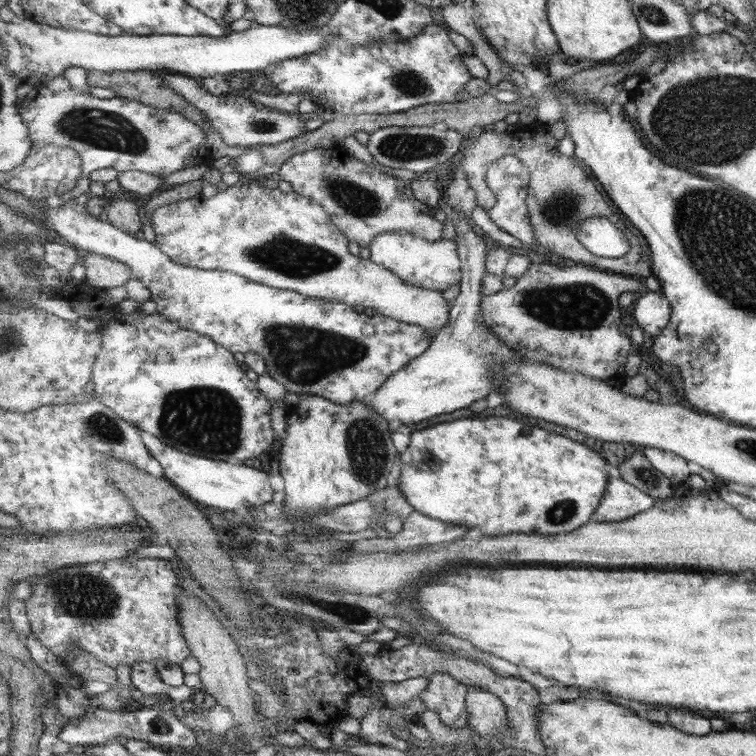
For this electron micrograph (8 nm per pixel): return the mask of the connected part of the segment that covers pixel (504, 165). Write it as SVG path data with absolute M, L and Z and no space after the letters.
M515 155L503 156L497 162L489 164L485 184L495 194L497 204L487 210L491 220L509 235L516 237L524 246L537 247L534 229L528 215L526 198L530 189L530 168Z

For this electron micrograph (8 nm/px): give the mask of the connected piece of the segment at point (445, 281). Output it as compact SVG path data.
M387 232L377 236L369 248L371 261L391 269L413 287L445 291L461 282L462 257L454 240L431 242L409 232Z

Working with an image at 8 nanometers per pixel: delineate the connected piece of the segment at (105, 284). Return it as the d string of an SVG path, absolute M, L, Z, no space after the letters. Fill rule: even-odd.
M95 253L85 256L82 265L86 269L86 282L97 289L125 287L135 278L133 269L127 264Z

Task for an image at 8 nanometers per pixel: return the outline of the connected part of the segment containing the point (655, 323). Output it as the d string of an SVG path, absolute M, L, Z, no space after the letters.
M647 292L637 297L632 314L643 331L658 338L669 326L673 307L662 292Z

